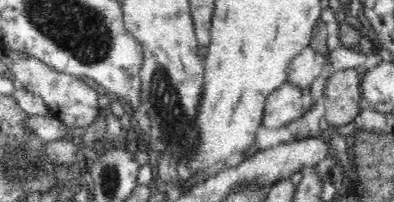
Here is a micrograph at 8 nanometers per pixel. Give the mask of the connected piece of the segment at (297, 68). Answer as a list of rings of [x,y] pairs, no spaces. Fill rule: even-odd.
[[[307,46],[291,62],[287,71],[287,82],[299,87],[299,90],[308,88],[321,75],[323,67],[325,67],[325,56]]]

